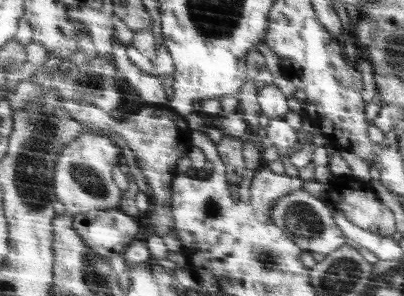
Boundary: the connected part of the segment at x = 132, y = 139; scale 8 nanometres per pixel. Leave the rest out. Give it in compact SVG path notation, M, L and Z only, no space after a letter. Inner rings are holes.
M66 100L65 107L88 130L108 130L125 139L128 147L136 156L138 169L144 175L144 181L146 181L150 191L150 209L141 221L144 225L149 223L158 236L170 233L175 224L171 212L170 183L173 183L172 179L175 178L174 173L176 173L178 159L184 155L184 151L188 151L188 147L184 143L184 139L188 137L188 131L190 131L186 119L182 115L178 115L176 110L172 111L168 105L161 104L145 105L140 111L123 121L110 117L109 113L98 109L97 105L87 101Z

